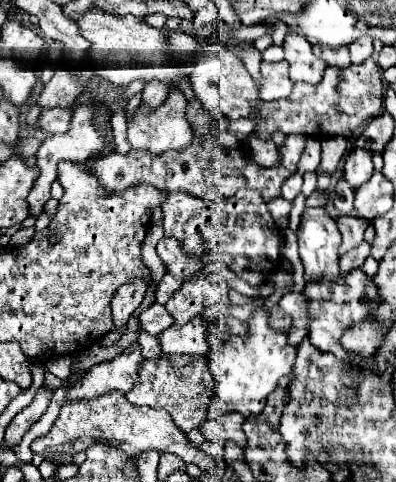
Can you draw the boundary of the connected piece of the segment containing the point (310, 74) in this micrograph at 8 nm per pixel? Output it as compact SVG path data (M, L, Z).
M288 33L282 47L286 53L286 61L290 63L292 81L304 81L310 85L320 83L326 63L320 61L312 53L312 45L308 45L308 41L304 41L304 37L300 37L296 33Z

